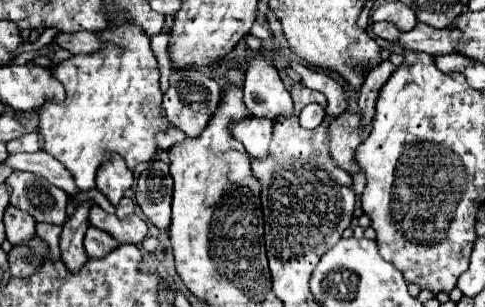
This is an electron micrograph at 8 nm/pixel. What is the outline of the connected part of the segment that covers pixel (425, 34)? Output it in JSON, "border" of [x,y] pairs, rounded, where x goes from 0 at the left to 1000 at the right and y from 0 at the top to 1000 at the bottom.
{"border":[[[862,72],[845,104],[833,104],[821,124],[821,150],[833,163],[862,163],[878,176],[928,176],[940,163],[953,104],[944,91],[891,91]]]}

